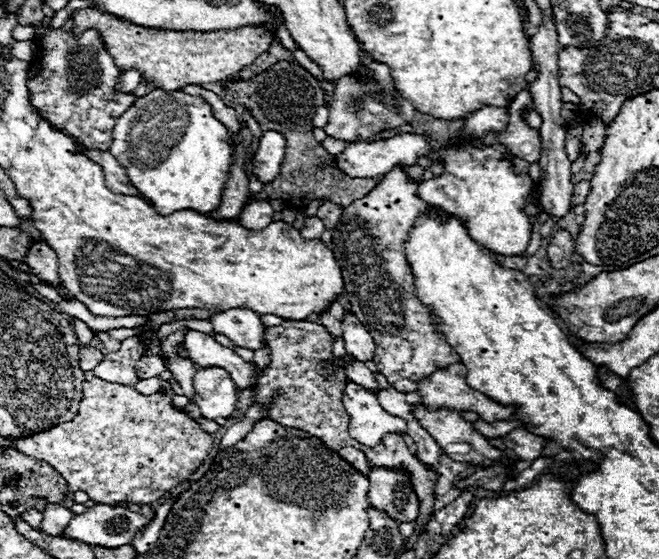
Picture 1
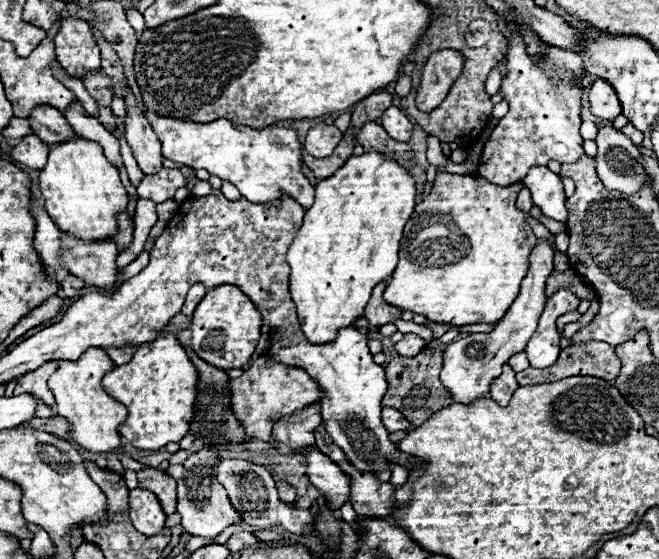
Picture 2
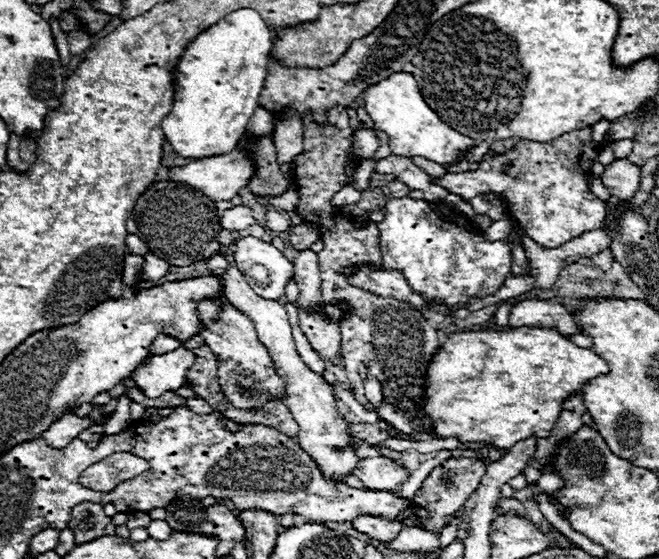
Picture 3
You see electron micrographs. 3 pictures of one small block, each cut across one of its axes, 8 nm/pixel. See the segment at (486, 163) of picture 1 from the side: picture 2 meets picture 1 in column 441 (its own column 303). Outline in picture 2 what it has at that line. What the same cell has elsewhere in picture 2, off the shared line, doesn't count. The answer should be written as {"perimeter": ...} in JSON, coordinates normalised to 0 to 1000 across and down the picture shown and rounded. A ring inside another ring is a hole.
{"perimeter":[[[225,208],[234,236],[246,254],[246,279],[291,301],[310,301],[322,315],[352,326],[364,347],[379,361],[413,361],[428,347],[443,351],[455,369],[470,372],[476,361],[476,333],[455,308],[458,272],[446,233],[407,225],[401,233],[382,233],[370,225],[364,233],[349,215],[331,211],[316,222],[294,222],[291,215],[273,215],[264,208]]]}

